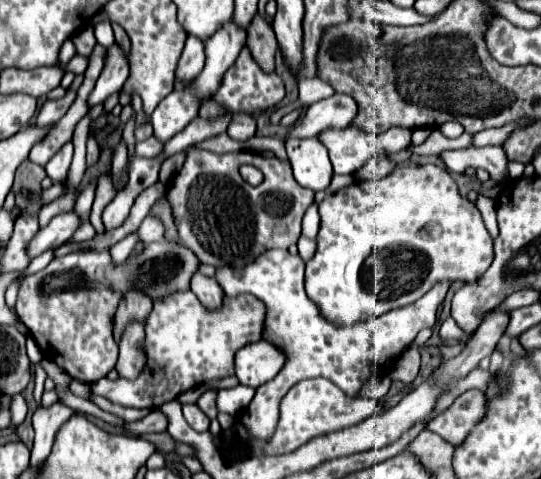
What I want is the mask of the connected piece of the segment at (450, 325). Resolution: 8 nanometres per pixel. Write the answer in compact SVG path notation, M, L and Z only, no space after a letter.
M450 316L448 317L440 327L440 336L443 339L450 339L450 337L459 338L460 340L467 341L473 334L465 334L456 324L455 320Z

